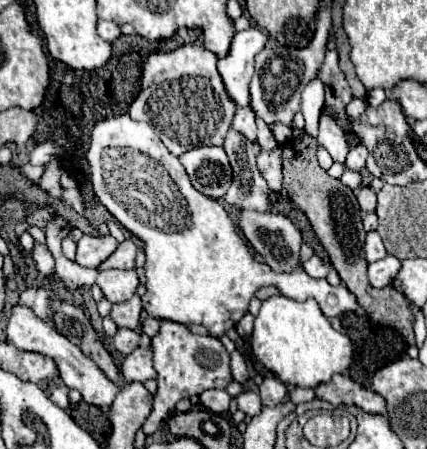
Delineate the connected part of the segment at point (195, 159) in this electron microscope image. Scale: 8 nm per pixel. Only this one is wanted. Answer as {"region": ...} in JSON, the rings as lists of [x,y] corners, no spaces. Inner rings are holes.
{"region":[[[222,147],[190,149],[180,155],[180,163],[184,165],[194,189],[212,199],[222,199],[226,195],[232,181],[232,169]]]}

